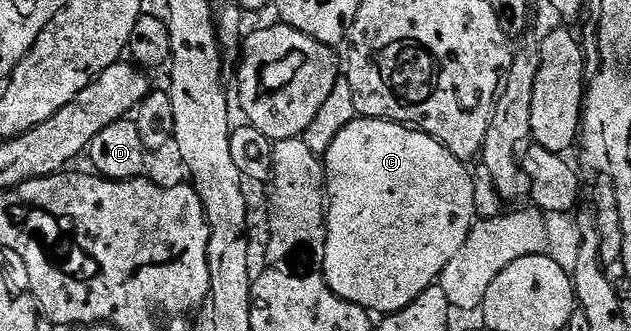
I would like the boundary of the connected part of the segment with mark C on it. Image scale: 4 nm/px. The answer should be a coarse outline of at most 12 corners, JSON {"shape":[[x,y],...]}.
{"shape":[[420,127],[323,153],[325,280],[402,312],[463,250],[475,186]]}

